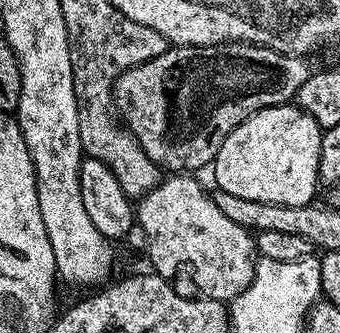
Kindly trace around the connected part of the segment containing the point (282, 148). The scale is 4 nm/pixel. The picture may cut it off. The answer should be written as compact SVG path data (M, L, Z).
M281 105L267 107L255 111L250 118L242 121L222 141L210 171L216 174L215 186L226 193L234 193L236 197L246 197L246 201L266 201L274 205L309 206L316 195L316 187L320 183L318 177L318 153L322 129L301 107Z

